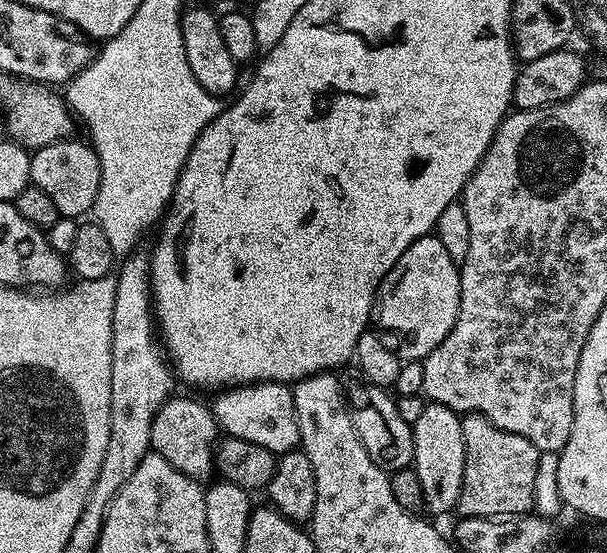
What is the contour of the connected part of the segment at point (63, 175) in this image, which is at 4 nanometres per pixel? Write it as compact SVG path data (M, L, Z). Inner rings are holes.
M75 141L54 142L34 151L31 154L31 185L41 188L41 192L45 192L45 196L49 196L53 200L59 217L79 220L92 213L97 200L97 188L101 184L101 164L99 158L95 155L95 149L91 145L86 141Z

